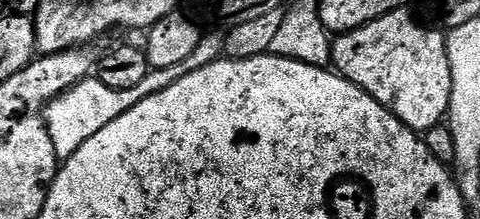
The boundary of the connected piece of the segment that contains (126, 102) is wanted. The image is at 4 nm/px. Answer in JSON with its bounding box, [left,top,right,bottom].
[44,34,224,161]

